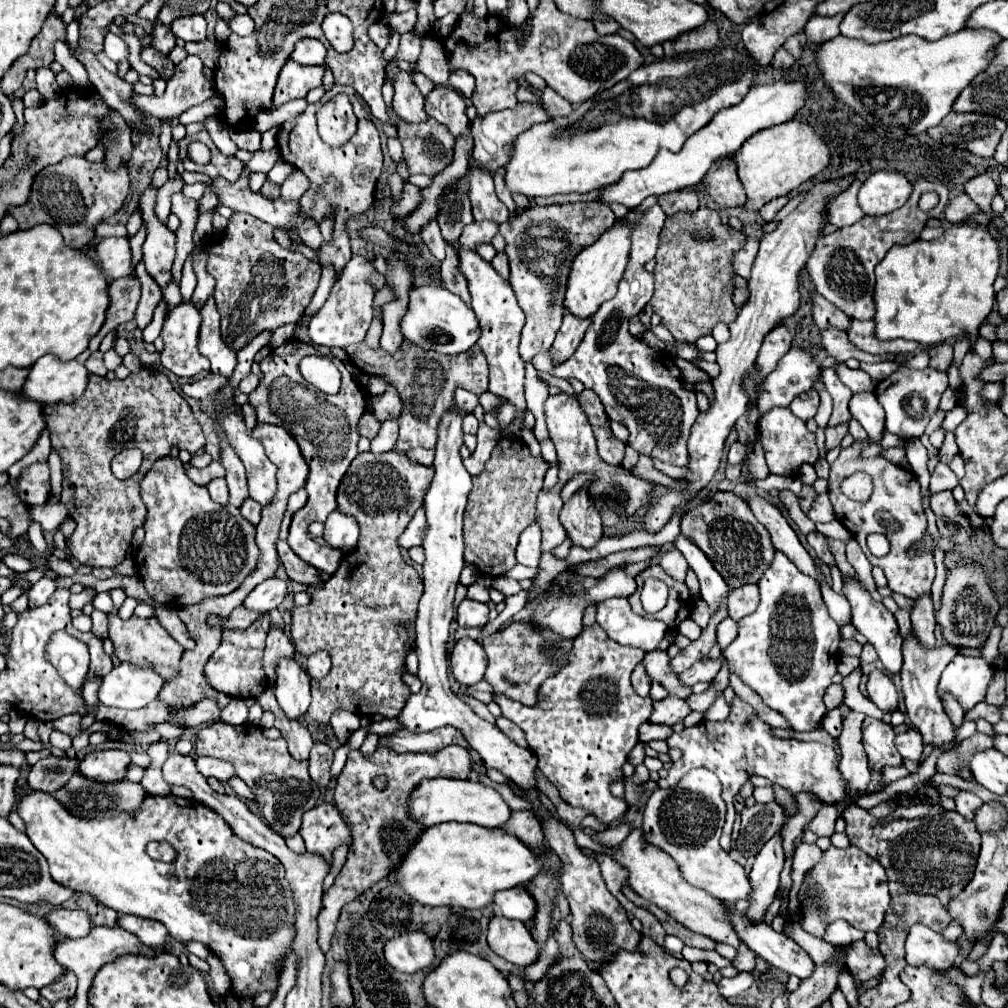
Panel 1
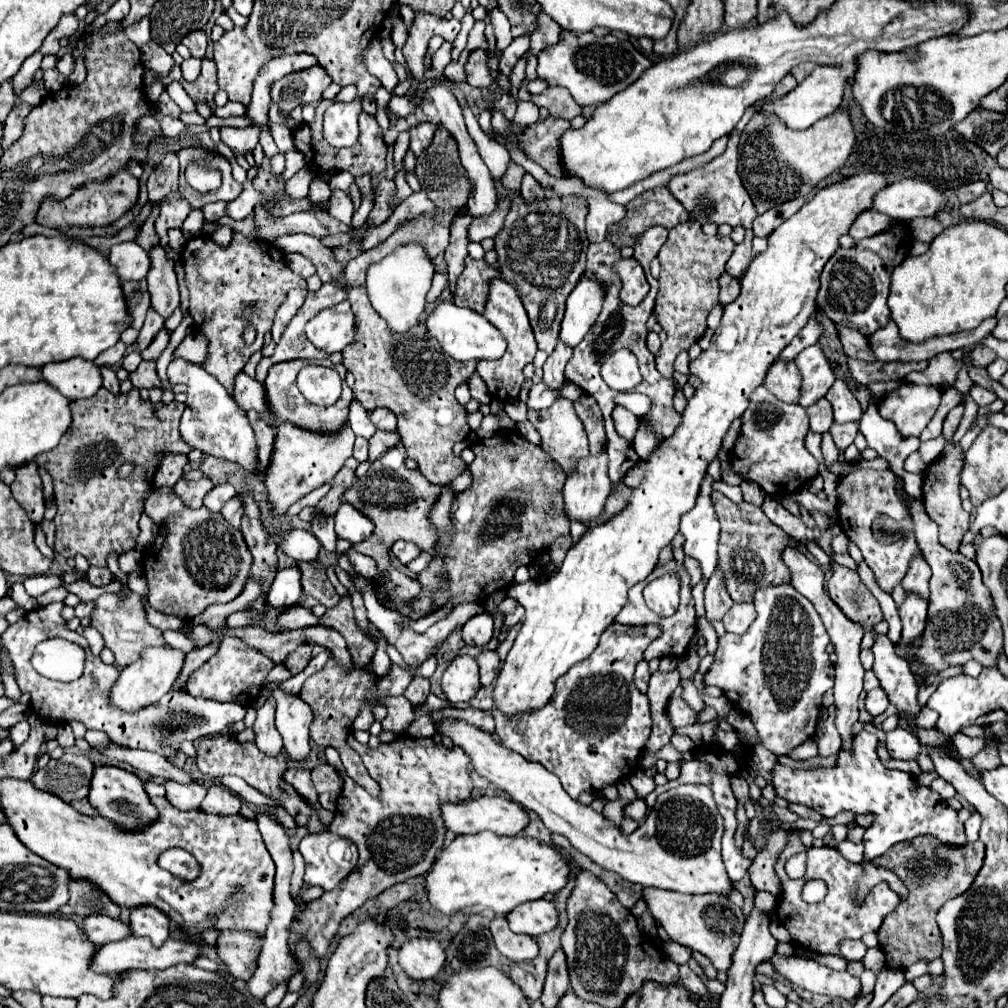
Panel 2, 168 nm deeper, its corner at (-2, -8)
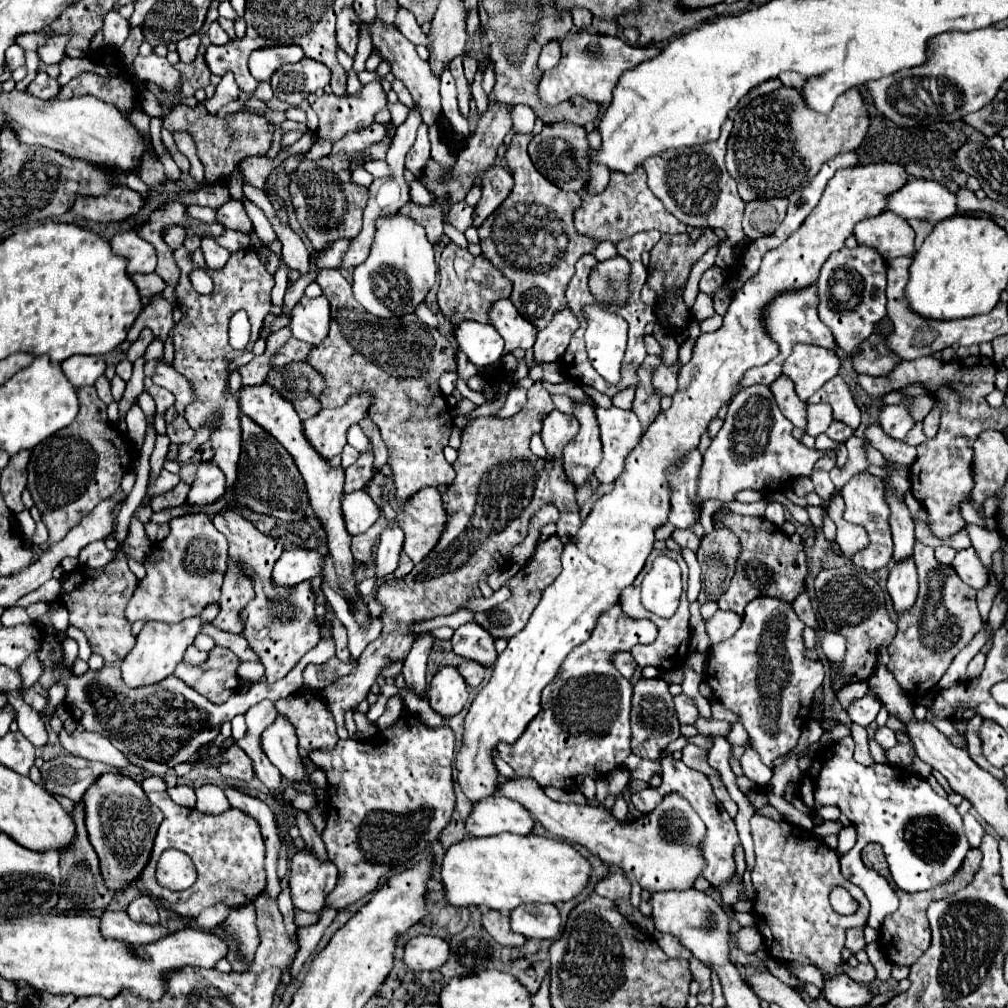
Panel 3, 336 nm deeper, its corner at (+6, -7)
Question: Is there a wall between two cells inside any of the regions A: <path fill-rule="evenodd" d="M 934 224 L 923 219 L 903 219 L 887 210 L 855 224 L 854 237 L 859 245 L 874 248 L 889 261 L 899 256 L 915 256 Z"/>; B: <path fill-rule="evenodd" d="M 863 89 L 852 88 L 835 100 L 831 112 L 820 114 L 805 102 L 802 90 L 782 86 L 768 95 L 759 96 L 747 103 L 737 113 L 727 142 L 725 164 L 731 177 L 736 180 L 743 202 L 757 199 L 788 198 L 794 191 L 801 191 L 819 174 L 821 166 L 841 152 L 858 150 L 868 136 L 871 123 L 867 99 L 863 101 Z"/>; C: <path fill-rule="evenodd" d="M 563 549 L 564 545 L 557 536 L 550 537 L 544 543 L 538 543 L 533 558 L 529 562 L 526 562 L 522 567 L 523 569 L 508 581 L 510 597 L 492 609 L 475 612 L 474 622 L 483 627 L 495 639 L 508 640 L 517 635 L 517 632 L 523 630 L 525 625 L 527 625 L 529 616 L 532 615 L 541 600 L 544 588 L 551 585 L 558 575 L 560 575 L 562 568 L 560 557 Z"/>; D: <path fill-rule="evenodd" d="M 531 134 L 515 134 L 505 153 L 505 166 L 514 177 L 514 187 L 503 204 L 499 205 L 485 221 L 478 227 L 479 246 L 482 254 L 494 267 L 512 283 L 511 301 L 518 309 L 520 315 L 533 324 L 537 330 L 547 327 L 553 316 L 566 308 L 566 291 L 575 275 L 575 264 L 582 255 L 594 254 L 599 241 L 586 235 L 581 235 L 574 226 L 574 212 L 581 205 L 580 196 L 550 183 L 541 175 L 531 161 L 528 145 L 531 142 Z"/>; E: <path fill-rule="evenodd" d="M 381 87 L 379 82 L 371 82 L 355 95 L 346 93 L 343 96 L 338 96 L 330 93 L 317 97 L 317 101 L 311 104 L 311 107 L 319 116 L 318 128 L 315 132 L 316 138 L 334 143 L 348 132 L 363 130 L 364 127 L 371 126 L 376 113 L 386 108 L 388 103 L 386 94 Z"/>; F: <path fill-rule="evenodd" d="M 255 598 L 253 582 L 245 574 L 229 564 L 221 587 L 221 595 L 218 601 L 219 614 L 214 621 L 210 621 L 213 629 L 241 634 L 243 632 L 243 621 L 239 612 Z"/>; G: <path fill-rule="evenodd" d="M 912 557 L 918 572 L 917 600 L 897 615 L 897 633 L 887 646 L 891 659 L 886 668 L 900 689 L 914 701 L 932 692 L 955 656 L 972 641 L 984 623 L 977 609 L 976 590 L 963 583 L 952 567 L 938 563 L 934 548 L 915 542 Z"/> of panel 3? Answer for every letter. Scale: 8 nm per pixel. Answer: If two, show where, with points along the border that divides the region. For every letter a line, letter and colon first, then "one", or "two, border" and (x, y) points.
A: two, border (908, 220), (908, 224), (915, 234), (913, 243), (916, 249)
B: one
C: one
D: one
E: one
F: one
G: one

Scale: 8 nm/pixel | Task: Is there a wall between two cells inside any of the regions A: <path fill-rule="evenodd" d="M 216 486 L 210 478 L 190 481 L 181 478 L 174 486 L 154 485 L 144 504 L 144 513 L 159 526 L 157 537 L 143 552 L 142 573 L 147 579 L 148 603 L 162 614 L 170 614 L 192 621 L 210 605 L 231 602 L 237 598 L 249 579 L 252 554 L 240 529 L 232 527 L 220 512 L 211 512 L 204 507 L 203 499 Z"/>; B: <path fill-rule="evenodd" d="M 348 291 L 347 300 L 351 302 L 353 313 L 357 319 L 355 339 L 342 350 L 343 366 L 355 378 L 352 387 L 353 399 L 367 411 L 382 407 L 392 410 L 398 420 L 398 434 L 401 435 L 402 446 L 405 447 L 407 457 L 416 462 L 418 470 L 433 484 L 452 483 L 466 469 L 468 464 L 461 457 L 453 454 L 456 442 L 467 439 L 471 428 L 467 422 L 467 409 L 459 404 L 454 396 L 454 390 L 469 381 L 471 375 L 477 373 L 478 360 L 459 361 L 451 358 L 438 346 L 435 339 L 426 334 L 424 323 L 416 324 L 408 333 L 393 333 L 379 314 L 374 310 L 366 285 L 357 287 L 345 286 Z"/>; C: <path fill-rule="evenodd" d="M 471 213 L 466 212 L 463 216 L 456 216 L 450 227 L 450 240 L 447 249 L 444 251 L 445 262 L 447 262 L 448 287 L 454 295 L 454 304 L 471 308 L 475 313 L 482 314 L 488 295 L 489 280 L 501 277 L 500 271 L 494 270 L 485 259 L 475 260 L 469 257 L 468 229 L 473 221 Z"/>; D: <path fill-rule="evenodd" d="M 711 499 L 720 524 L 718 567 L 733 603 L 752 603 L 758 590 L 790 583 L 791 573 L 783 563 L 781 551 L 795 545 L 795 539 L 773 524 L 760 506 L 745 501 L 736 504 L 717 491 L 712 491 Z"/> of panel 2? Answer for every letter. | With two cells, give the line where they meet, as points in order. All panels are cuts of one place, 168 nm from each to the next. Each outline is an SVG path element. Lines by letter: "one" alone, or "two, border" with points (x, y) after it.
A: two, border (172, 487), (188, 506), (195, 508), (203, 507)
B: one
C: two, border (468, 256), (464, 260), (462, 272), (457, 278), (454, 295)
D: one

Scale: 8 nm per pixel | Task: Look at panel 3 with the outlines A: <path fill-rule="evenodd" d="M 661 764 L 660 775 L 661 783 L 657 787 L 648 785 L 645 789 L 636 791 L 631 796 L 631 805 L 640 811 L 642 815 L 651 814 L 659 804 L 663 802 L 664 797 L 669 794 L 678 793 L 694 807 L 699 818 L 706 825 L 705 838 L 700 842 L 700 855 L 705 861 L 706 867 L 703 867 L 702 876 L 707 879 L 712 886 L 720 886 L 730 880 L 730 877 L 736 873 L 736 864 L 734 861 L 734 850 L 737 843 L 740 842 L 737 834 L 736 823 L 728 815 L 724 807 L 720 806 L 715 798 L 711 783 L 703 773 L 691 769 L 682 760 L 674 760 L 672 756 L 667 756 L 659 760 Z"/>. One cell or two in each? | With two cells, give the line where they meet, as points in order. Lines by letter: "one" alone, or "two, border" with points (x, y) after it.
A: one

